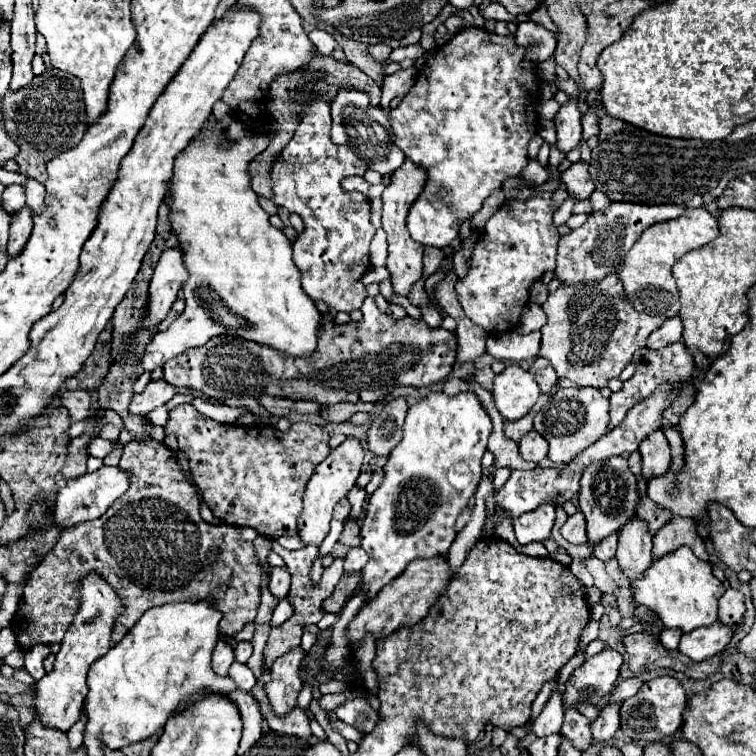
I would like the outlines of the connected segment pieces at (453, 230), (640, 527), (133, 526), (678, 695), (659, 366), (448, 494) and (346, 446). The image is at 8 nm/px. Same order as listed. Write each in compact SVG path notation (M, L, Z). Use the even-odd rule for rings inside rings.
M481 27L461 29L427 59L411 91L399 107L391 109L395 145L407 159L427 171L425 187L407 217L407 229L417 243L445 249L457 237L461 223L471 219L505 179L519 177L529 163L527 145L537 131L539 79L535 63L529 61L525 53L527 49L517 45L515 35L501 37Z
M639 517L629 521L619 531L619 547L615 557L619 561L619 569L629 581L641 577L651 565L651 539L653 537L647 531L647 523Z
M131 441L123 447L123 455L119 461L123 471L131 473L129 489L127 489L127 505L123 499L117 499L103 517L77 525L77 529L65 529L59 535L55 547L43 557L37 569L31 571L27 581L23 599L13 615L11 629L15 631L17 645L21 651L27 651L35 645L53 645L61 643L65 631L71 627L75 613L79 611L79 587L83 577L91 571L103 575L103 579L119 593L123 603L123 613L115 619L111 633L111 647L117 645L129 629L139 621L139 617L151 609L165 603L177 601L215 601L215 609L223 613L221 635L239 633L251 619L257 617L259 601L261 601L261 565L255 555L253 541L243 541L237 527L231 525L211 525L205 523L199 515L201 497L199 489L189 483L183 471L177 465L177 455L169 447L159 441Z
M655 677L641 685L637 695L621 703L621 729L627 737L639 743L653 743L663 741L665 737L671 737L679 731L683 725L683 709L687 703L687 695L681 687L681 683L673 677Z
M679 341L675 345L667 345L659 351L653 351L653 349L639 349L639 353L635 353L633 357L633 363L637 367L635 375L623 383L621 391L617 393L611 393L609 401L611 401L611 409L609 409L609 415L611 415L611 421L609 421L609 431L615 429L623 419L625 419L625 413L637 405L639 401L647 399L647 395L651 395L659 383L665 383L665 381L679 381L679 379L689 379L693 375L693 369L695 369L695 361L689 353L689 349Z
M473 391L459 393L459 395L453 395L453 397L449 397L449 395L445 395L445 393L429 393L427 397L415 401L415 403L409 407L407 417L405 417L405 425L403 425L403 439L401 439L401 443L393 449L393 453L389 455L389 461L385 463L383 481L381 481L381 485L377 487L377 491L369 497L369 507L367 507L365 519L363 519L363 523L361 523L361 547L363 547L363 549L367 551L367 555L369 555L369 561L367 561L367 565L363 567L363 571L361 571L361 581L363 581L363 589L369 593L369 597L375 597L385 583L389 583L389 581L393 581L395 577L399 577L399 573L403 573L403 569L405 569L413 559L419 557L419 553L441 553L441 551L447 553L447 551L449 551L449 547L451 547L451 543L453 543L453 539L455 539L455 535L457 535L457 531L455 531L455 519L457 519L459 513L467 507L469 499L473 497L473 493L475 493L475 489L477 489L477 485L479 485L479 479L481 479L481 457L483 457L483 453L487 451L487 437L489 437L489 433L491 433L491 419L489 419L489 415L485 413L483 405L479 403L479 399L477 399L477 395L475 395Z
M353 437L345 439L337 449L331 451L331 455L319 463L315 467L315 473L313 477L309 479L307 483L307 489L305 489L305 495L303 495L303 511L301 511L301 517L297 521L297 533L303 541L305 547L313 545L313 547L319 547L321 541L327 537L329 533L329 523L331 523L331 513L333 513L333 507L339 503L339 499L343 499L351 487L355 485L359 473L361 473L361 463L363 463L363 449L361 449L361 443Z

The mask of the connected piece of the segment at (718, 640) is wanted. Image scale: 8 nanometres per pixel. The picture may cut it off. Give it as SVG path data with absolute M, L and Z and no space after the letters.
M717 621L717 625L709 625L703 629L695 629L691 633L683 633L679 651L699 663L699 661L705 661L705 659L721 653L729 645L731 637L733 637L731 627L721 625Z

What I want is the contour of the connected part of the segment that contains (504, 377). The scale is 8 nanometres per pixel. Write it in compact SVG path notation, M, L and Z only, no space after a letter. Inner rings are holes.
M515 363L507 365L493 379L495 407L509 421L517 421L525 417L529 409L535 405L539 393L541 393L539 385L531 377L531 373Z

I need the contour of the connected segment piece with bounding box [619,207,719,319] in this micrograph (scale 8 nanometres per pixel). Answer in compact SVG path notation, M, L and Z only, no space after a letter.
M689 207L683 217L675 219L675 221L653 225L651 229L647 229L647 233L643 233L643 237L639 237L639 241L631 247L631 253L627 253L625 263L619 271L619 279L623 281L629 303L637 311L645 311L649 315L657 315L663 319L675 317L681 307L679 291L677 291L675 279L671 275L675 261L681 255L685 255L687 251L693 251L693 249L699 249L699 247L711 243L717 235L719 235L717 217L707 213L703 207L699 207L699 209Z

